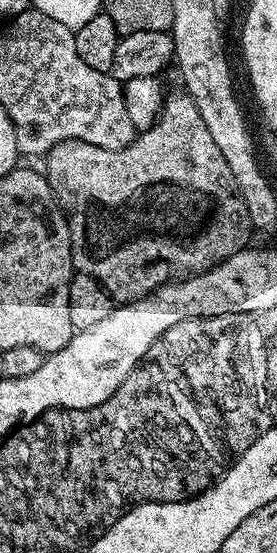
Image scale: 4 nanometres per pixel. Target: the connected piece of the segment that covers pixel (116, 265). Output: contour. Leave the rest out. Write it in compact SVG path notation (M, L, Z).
M177 88L174 94L166 93L153 126L149 130L140 131L133 141L123 148L112 150L87 144L83 140L63 140L49 149L49 153L44 155L43 162L45 162L43 173L49 182L51 192L57 197L57 205L64 210L65 219L69 221L69 239L74 267L80 273L99 280L99 284L111 295L114 303L137 302L152 294L154 290L160 290L162 286L192 278L194 274L204 274L206 270L220 266L221 263L227 262L232 254L242 253L248 247L245 245L249 242L249 234L254 233L253 221L249 219L245 201L241 199L237 186L233 183L231 168L227 168L227 160L223 160L223 152L219 152L219 144L211 140L211 132L207 132L207 124L203 124L203 116L199 116L199 108L195 108L195 100L186 94L184 89Z

